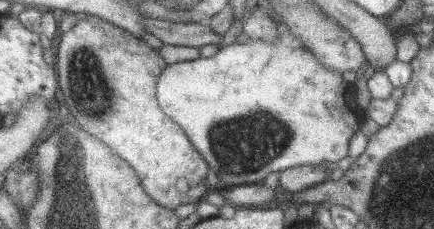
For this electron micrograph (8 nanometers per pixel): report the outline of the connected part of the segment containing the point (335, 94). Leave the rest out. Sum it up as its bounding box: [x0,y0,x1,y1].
[156,17,365,189]

